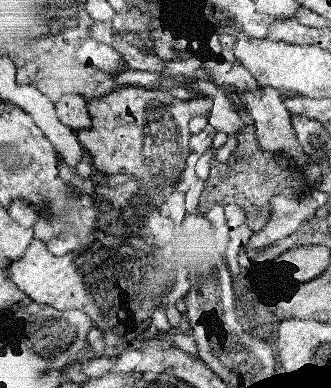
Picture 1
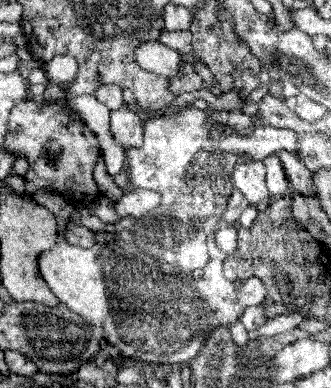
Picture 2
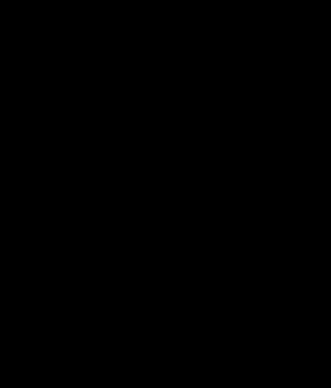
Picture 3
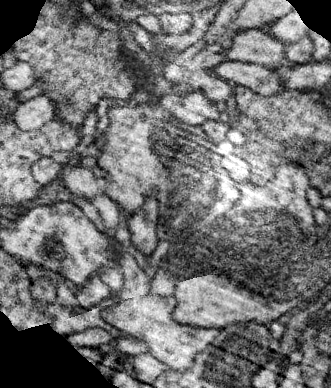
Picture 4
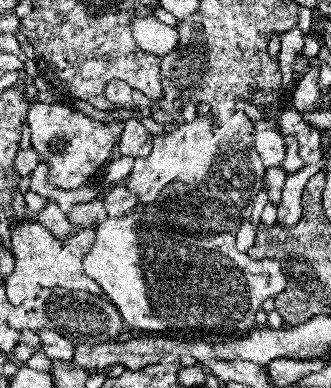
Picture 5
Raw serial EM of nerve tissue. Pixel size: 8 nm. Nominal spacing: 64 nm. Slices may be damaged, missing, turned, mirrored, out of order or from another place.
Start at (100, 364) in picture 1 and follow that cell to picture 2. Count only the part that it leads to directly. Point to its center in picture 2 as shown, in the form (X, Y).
(129, 376)

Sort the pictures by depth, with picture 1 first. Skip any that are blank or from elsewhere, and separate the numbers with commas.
1, 2, 4, 5

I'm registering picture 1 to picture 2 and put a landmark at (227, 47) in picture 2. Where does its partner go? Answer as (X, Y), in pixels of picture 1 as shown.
(151, 23)

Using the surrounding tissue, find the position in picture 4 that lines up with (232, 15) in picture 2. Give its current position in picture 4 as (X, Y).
(54, 30)

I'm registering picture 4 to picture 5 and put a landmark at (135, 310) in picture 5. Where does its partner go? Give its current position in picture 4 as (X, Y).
(264, 312)

